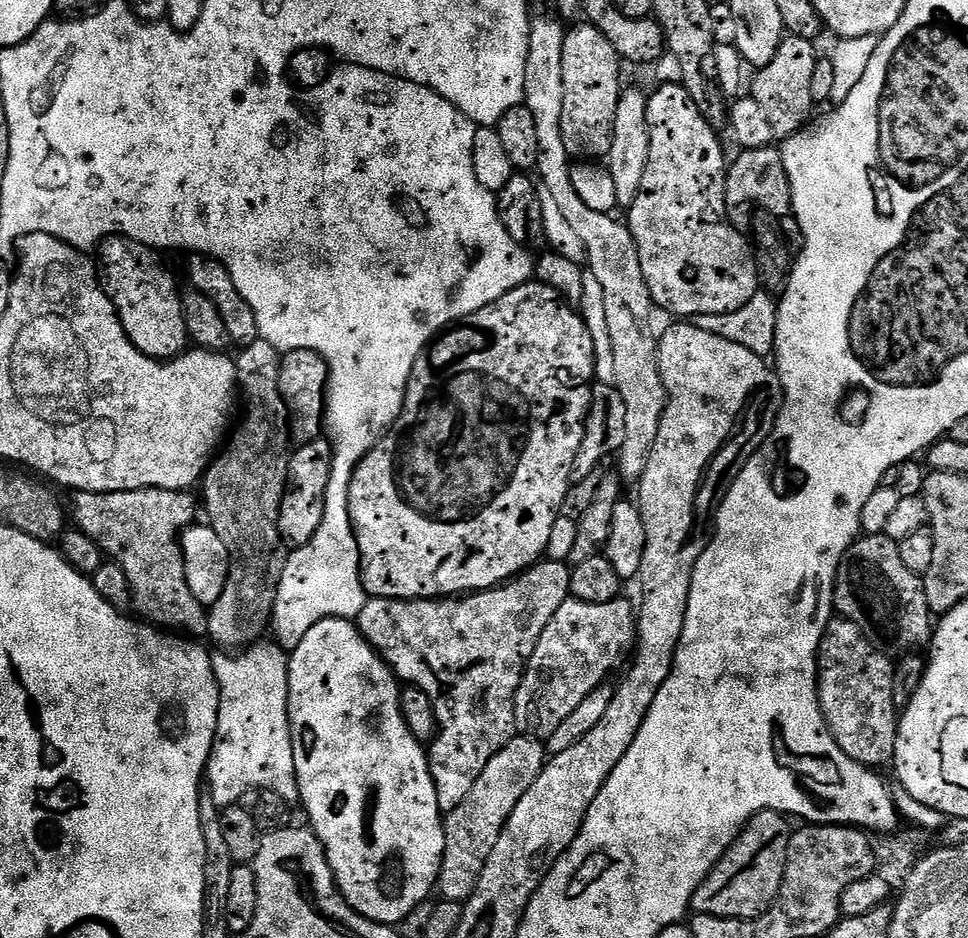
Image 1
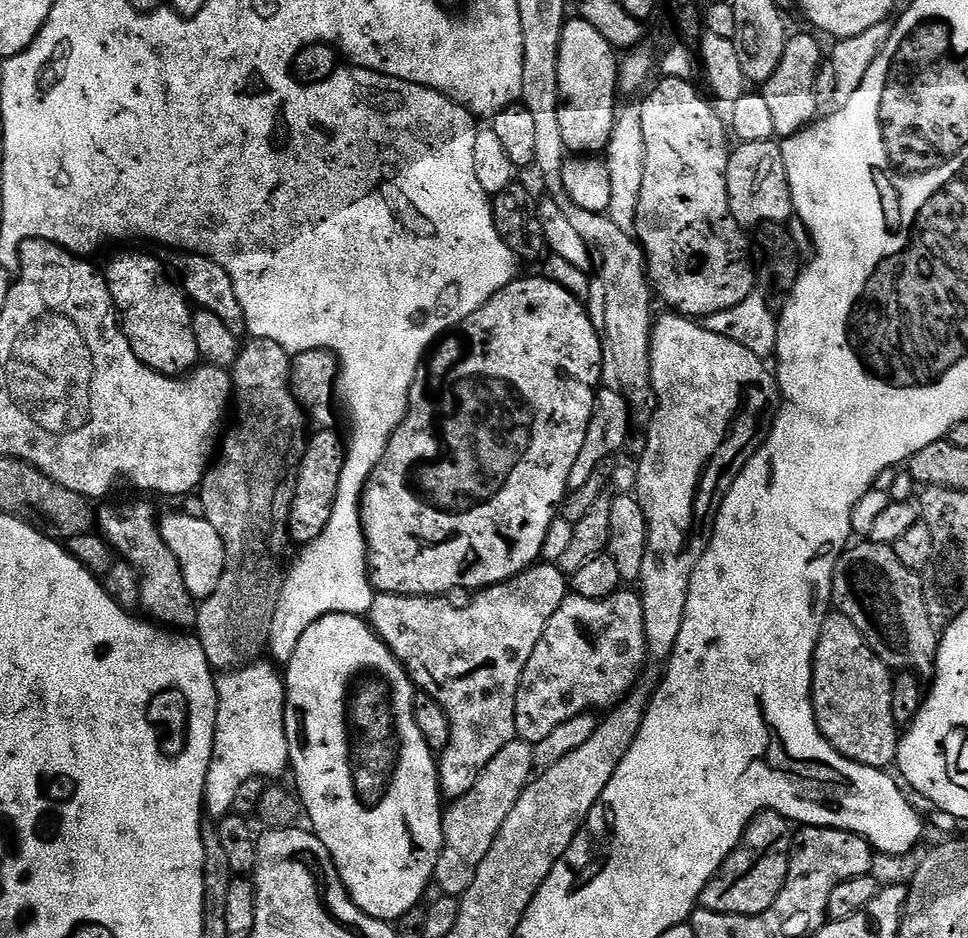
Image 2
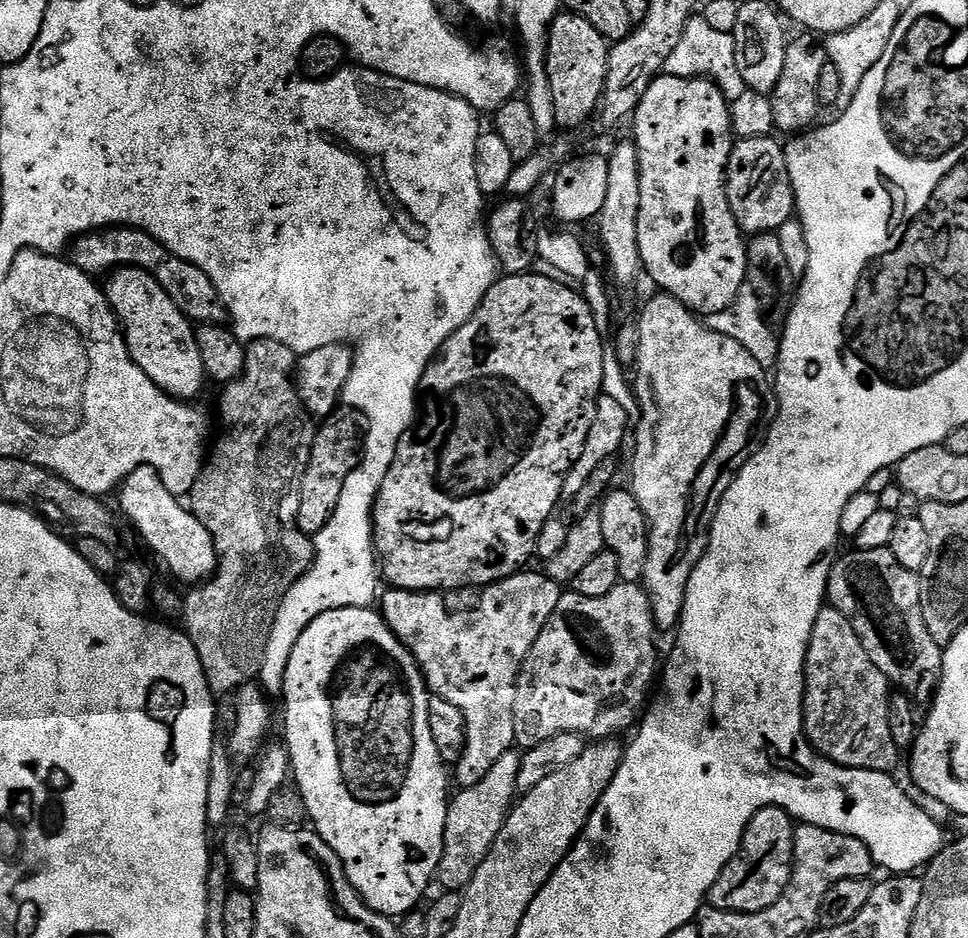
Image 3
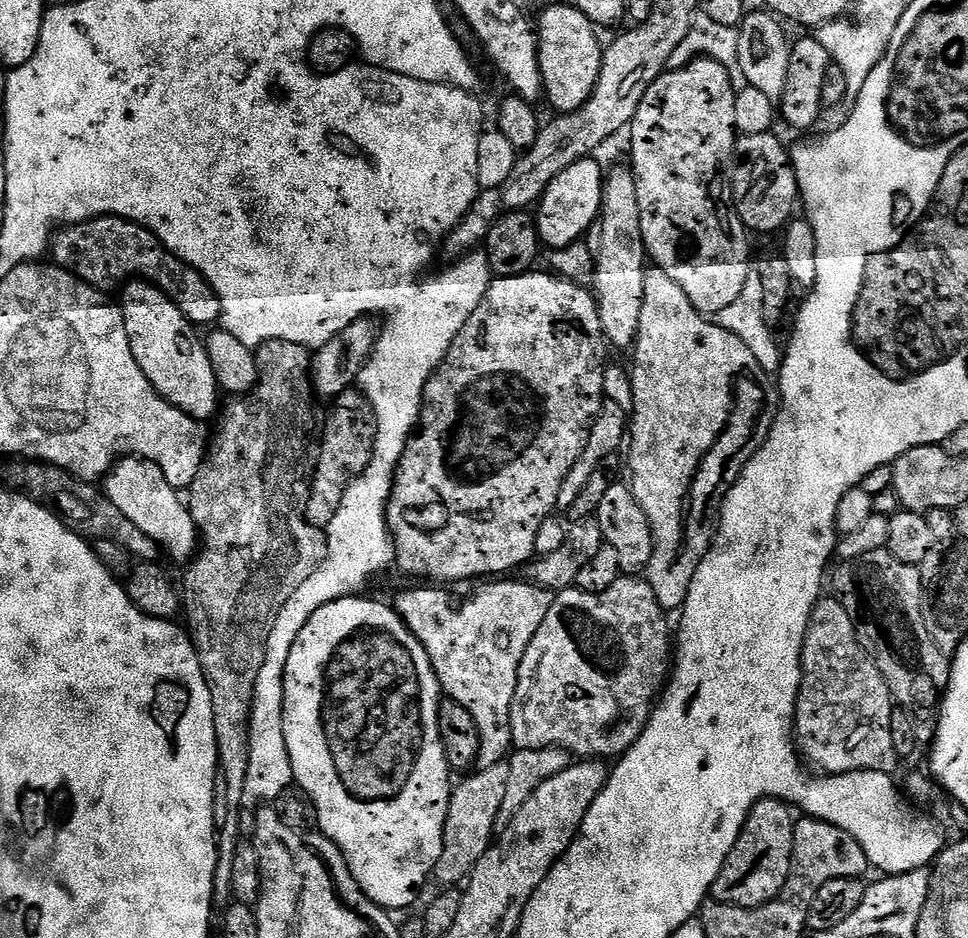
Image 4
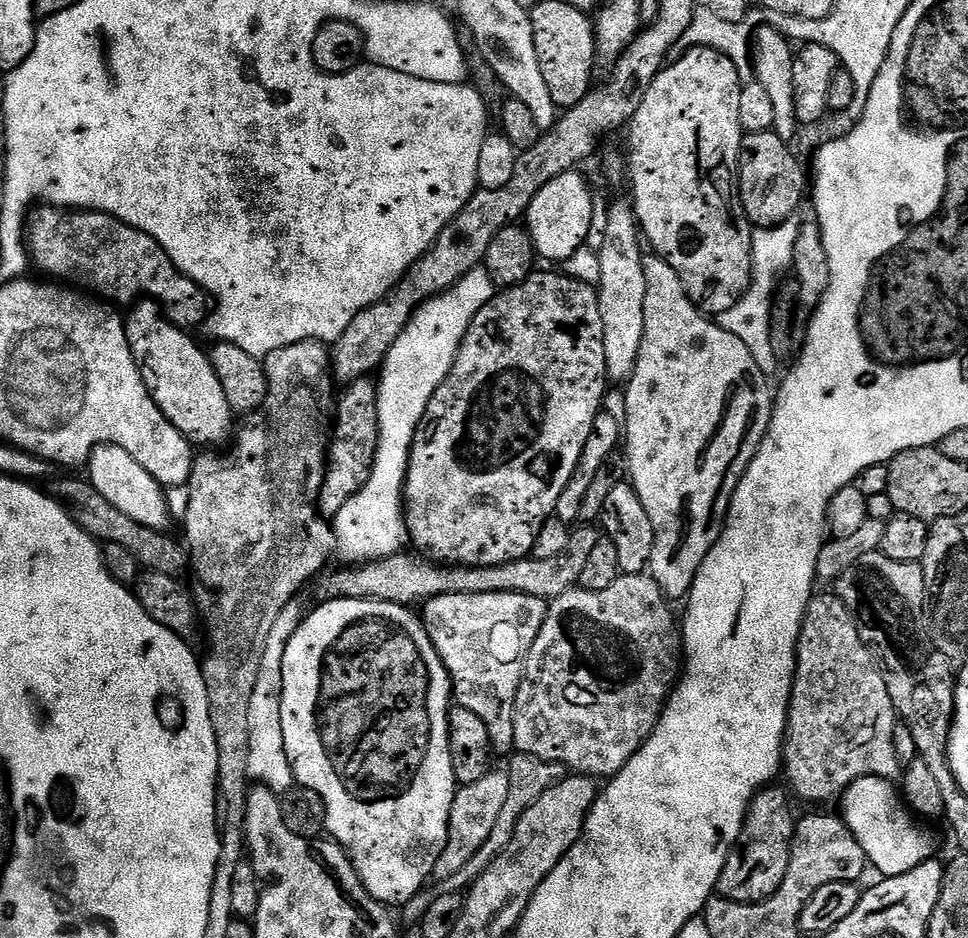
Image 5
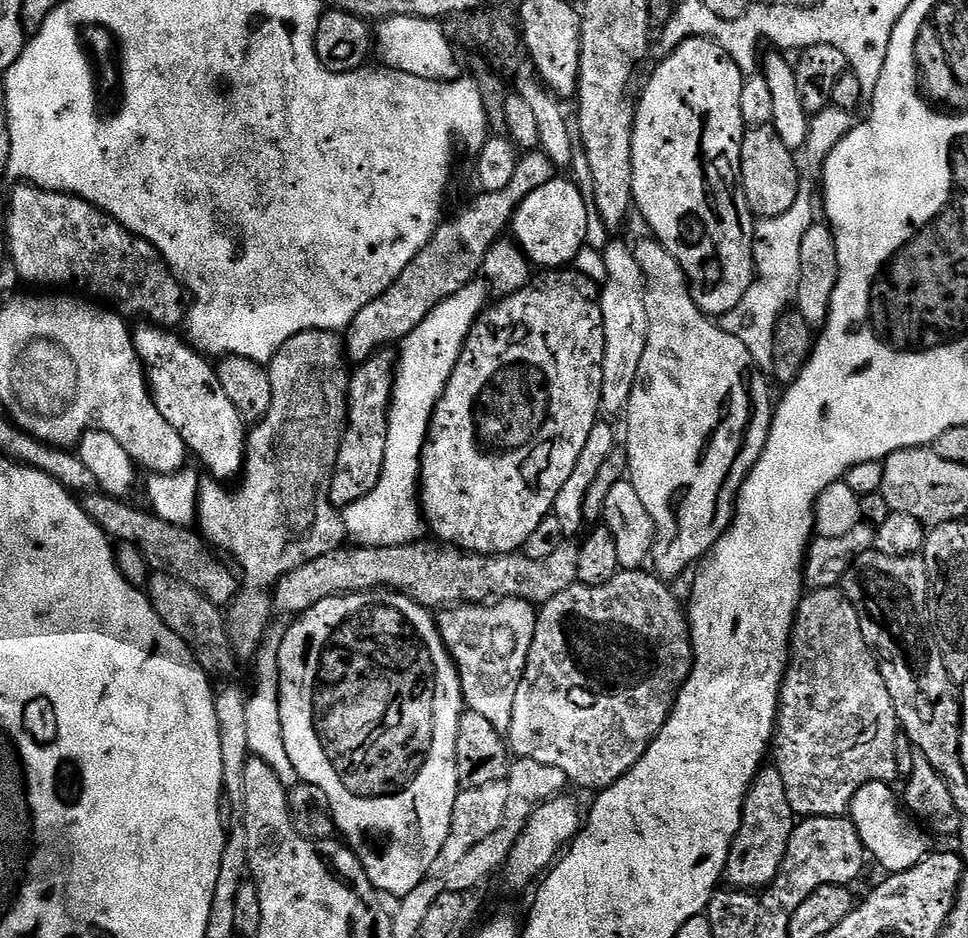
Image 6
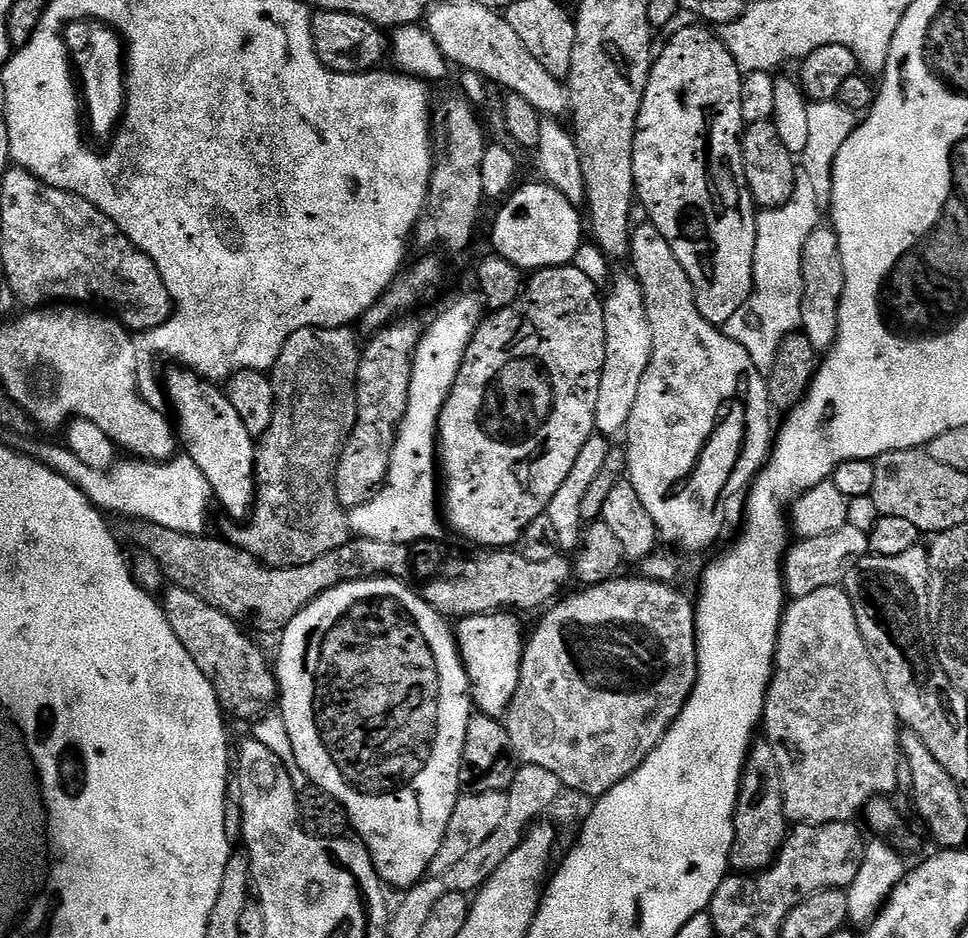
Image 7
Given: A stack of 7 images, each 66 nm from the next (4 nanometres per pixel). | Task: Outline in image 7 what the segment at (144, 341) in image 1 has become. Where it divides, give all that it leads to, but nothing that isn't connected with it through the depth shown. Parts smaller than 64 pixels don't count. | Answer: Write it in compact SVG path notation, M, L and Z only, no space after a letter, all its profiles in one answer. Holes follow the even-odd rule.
M183 366L173 367L173 372L168 377L163 377L162 387L166 393L167 403L172 404L171 415L174 417L175 427L178 429L178 440L182 445L183 451L194 462L194 466L198 466L198 470L202 470L202 474L206 478L206 482L212 488L212 494L217 505L221 504L230 515L233 516L233 521L240 522L245 519L251 513L252 505L256 502L256 446L257 441L250 434L250 430L246 430L245 424L242 422L242 417L239 416L238 410L234 410L234 406L230 406L230 398L227 391L223 387L217 386L213 381L206 380L204 377L198 375L197 372L193 372Z

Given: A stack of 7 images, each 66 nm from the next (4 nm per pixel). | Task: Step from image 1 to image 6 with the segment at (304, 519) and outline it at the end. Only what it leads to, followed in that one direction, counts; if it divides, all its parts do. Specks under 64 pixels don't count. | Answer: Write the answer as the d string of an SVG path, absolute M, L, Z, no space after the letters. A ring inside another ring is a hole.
M385 350L376 352L370 359L355 365L350 372L348 387L348 425L340 443L332 481L328 487L328 501L337 510L350 507L358 498L366 498L378 486L386 456L386 430L388 408L392 405L392 387L396 384L395 355Z

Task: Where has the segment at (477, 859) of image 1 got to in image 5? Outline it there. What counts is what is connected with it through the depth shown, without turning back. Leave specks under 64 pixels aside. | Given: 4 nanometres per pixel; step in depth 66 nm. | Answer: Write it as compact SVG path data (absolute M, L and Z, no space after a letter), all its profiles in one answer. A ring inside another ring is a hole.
M493 770L486 774L486 778L478 778L478 782L457 787L456 797L450 810L446 846L432 871L437 881L450 878L450 874L462 870L462 866L466 866L466 862L470 862L470 858L478 854L482 842L486 842L486 837L490 835L490 830L494 830L494 822L498 822L498 813L502 811L502 805L506 803L509 794L510 778L504 770L500 772Z

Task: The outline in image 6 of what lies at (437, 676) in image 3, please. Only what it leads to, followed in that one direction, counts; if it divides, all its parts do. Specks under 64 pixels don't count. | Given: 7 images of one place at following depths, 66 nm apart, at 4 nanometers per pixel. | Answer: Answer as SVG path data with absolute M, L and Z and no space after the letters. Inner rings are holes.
M497 600L490 604L462 604L445 608L435 617L442 642L447 646L448 655L460 676L460 689L467 711L483 714L493 724L494 730L505 734L510 730L510 718L514 718L514 697L518 695L530 646L534 642L537 615L537 605L525 600Z

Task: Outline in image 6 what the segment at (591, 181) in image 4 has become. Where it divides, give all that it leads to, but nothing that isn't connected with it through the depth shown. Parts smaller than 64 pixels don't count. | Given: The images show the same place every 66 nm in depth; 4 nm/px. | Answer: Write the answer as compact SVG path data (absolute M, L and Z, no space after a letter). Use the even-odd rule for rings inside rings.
M550 178L546 186L538 186L530 198L526 198L518 206L518 210L512 215L510 225L511 235L517 244L523 248L524 253L532 261L533 265L544 267L544 270L560 270L571 265L588 240L588 212L590 216L590 204L584 196L568 180L556 180Z

